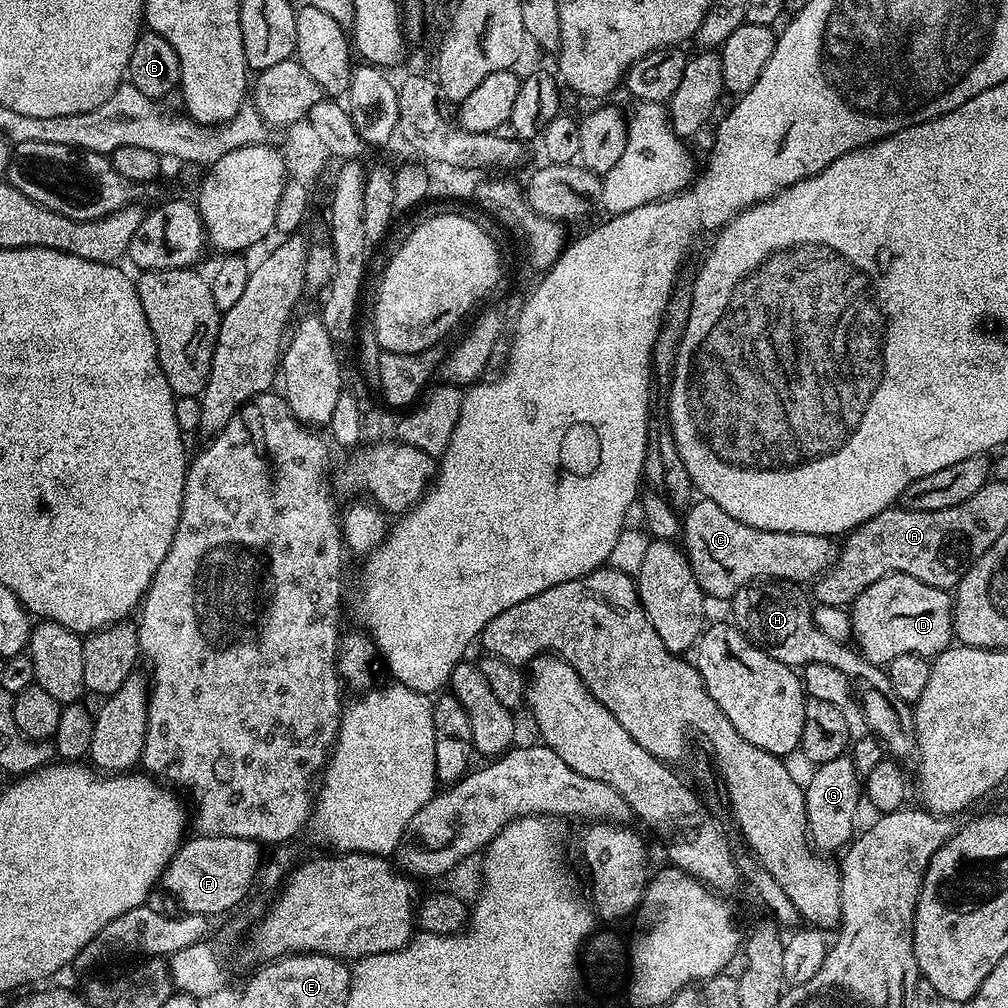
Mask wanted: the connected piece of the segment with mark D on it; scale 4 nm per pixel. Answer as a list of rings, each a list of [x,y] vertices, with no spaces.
[[[894,574],[866,586],[850,605],[852,640],[860,655],[871,664],[886,666],[898,654],[918,654],[935,658],[954,640],[952,606],[954,600],[945,589],[926,586],[918,578]]]

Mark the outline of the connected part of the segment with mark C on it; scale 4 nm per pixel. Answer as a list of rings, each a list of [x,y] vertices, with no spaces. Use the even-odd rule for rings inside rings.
[[[703,498],[683,513],[682,548],[705,597],[717,596],[724,602],[731,601],[740,588],[765,578],[801,586],[807,585],[807,580],[815,582],[831,568],[838,555],[833,537],[758,530],[746,526],[746,522],[738,522],[738,518],[730,518],[718,502]]]

